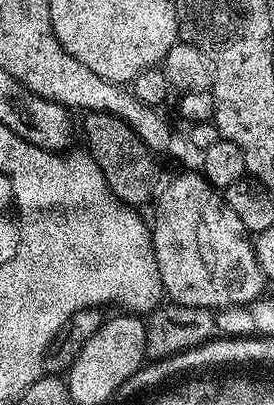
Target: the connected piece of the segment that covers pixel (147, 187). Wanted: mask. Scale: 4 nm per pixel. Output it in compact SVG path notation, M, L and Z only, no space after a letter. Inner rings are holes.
M88 112L82 117L83 132L87 135L86 151L91 153L93 162L101 166L109 190L123 204L140 206L156 195L154 182L154 152L145 146L145 142L121 118L108 112Z

